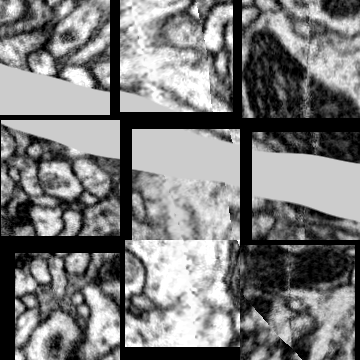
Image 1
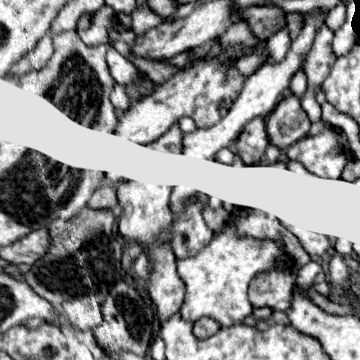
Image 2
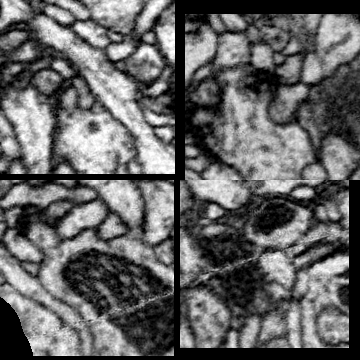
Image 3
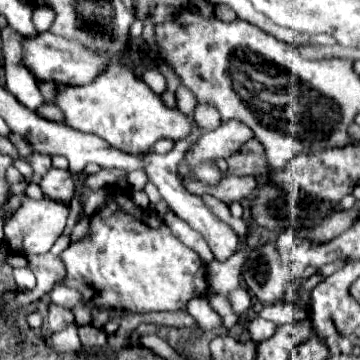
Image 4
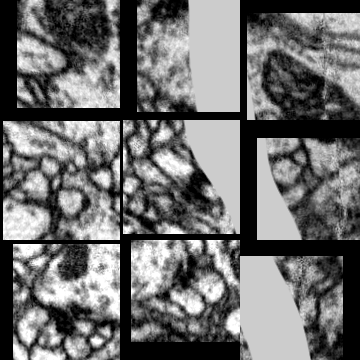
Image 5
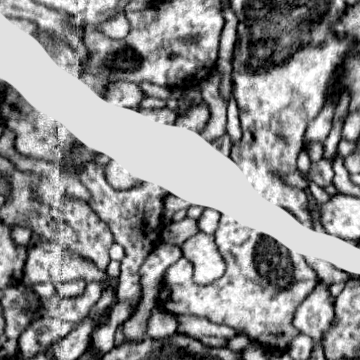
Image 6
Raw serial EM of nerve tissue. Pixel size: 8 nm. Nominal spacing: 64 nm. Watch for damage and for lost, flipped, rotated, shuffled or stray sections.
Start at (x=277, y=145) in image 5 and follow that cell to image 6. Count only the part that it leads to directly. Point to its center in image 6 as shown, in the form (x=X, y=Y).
(x=122, y=96)

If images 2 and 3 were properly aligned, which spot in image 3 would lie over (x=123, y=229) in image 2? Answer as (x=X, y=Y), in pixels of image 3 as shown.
(x=193, y=222)

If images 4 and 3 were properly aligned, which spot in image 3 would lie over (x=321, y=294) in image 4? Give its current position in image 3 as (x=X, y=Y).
(x=320, y=269)

